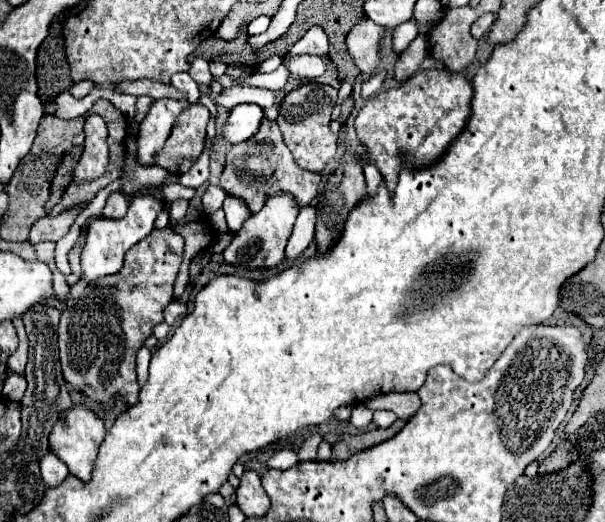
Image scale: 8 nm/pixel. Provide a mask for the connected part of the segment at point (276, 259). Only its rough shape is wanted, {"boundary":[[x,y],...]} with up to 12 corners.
{"boundary":[[280,191],[252,213],[224,261],[276,267],[300,213]]}

